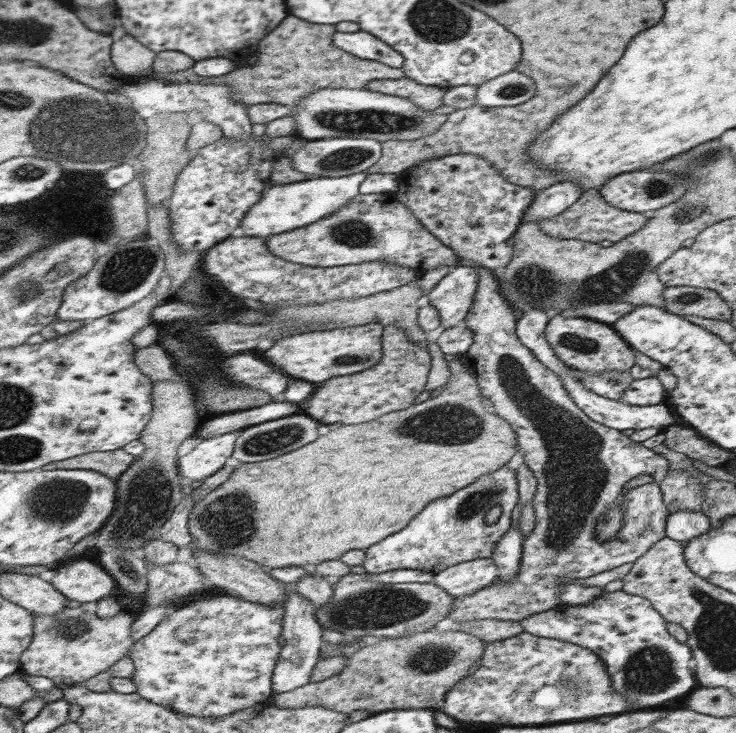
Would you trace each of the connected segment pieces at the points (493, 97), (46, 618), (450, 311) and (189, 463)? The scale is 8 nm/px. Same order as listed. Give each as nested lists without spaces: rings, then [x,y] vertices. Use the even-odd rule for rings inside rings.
[[[513,70],[496,76],[475,88],[475,105],[481,107],[507,107],[525,102],[535,93],[531,78]]]
[[[85,605],[77,608],[63,607],[61,612],[54,615],[35,616],[35,636],[30,647],[22,654],[21,670],[27,675],[44,676],[50,678],[57,686],[68,687],[85,684],[94,676],[105,672],[118,663],[119,660],[130,656],[130,650],[134,647],[131,638],[131,624],[133,616],[121,611],[112,617],[102,617],[101,615],[91,614],[83,611]]]
[[[456,264],[428,290],[428,304],[437,311],[441,328],[461,325],[474,306],[474,292],[477,286],[476,267]]]
[[[242,431],[214,436],[198,444],[189,454],[180,457],[181,476],[204,481],[219,472],[231,459]]]

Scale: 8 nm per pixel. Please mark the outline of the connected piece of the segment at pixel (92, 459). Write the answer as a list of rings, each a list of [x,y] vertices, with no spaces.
[[[120,448],[109,452],[90,452],[89,454],[79,454],[67,460],[51,462],[41,470],[53,469],[84,469],[105,473],[107,476],[117,480],[134,462],[137,460],[133,454],[128,454]]]

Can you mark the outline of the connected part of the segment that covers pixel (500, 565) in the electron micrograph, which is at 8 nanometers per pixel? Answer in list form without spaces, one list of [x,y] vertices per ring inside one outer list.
[[[513,526],[495,544],[494,552],[490,557],[493,559],[493,564],[497,566],[497,581],[513,580],[513,576],[517,574],[523,540],[518,526]]]

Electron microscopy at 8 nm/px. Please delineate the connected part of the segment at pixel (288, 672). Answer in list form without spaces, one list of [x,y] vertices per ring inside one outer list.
[[[287,584],[281,629],[281,638],[285,640],[285,644],[281,646],[281,652],[276,658],[273,678],[271,678],[271,688],[273,688],[273,693],[277,694],[293,690],[309,682],[311,669],[319,659],[318,650],[322,642],[322,626],[319,626],[315,620],[314,606],[293,589],[294,584]]]

